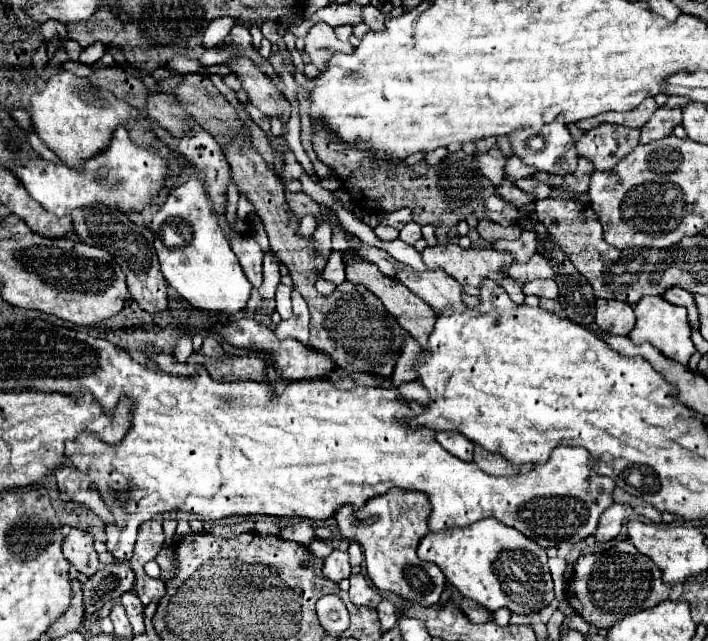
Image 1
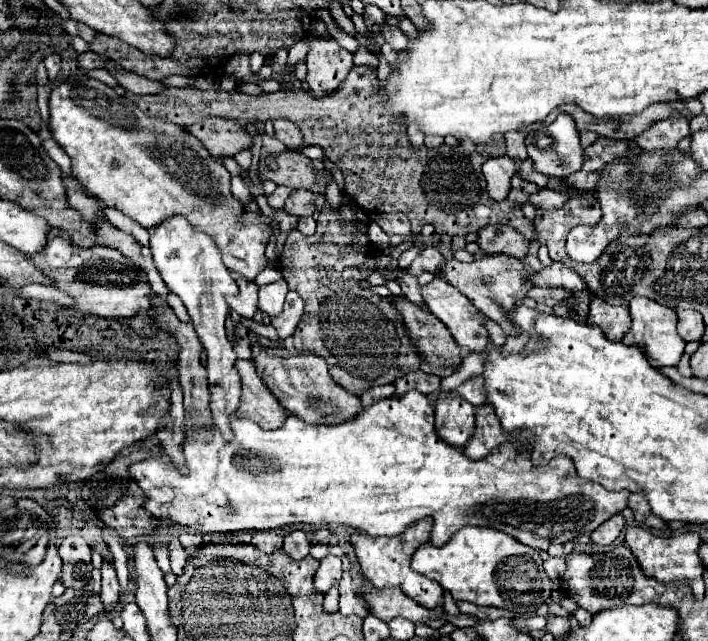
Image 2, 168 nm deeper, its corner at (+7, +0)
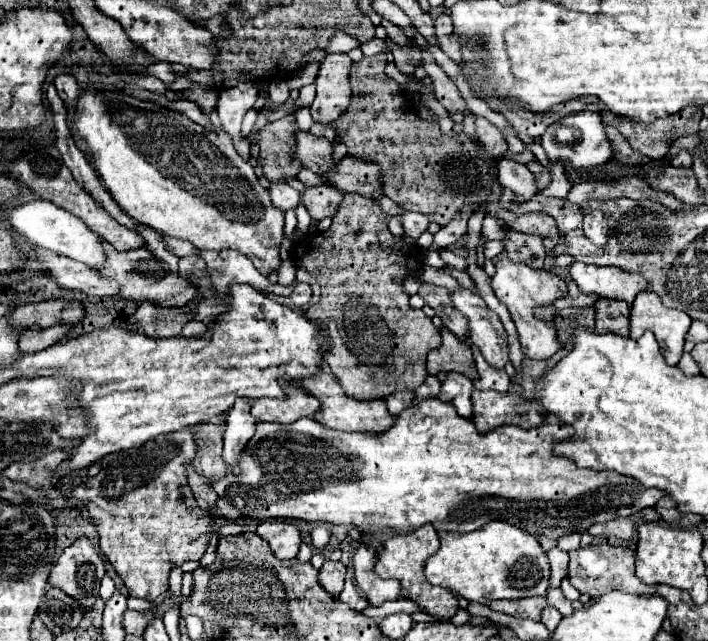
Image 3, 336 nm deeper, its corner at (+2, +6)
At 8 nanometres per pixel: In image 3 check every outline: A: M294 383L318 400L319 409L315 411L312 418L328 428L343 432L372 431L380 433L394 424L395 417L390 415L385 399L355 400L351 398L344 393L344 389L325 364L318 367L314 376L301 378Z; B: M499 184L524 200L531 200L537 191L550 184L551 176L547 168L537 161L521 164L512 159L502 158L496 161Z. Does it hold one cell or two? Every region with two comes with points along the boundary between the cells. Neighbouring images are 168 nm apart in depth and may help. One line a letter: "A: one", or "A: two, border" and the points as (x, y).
A: one
B: two, border (525, 164), (525, 167), (533, 176), (535, 186), (538, 189)

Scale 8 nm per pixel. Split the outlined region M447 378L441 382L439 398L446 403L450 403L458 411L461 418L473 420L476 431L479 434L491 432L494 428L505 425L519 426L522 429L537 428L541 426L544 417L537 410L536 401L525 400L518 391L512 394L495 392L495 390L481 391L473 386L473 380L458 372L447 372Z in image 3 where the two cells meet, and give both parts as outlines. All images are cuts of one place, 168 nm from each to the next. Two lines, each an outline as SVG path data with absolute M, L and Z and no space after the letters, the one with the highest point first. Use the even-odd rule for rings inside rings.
M447 372L447 378L441 382L439 398L450 403L458 411L461 418L472 420L473 404L472 391L474 391L473 380L458 372Z
M474 389L472 404L472 420L479 434L486 434L505 425L519 426L522 429L537 428L544 421L537 410L536 401L525 400L518 391L510 394Z

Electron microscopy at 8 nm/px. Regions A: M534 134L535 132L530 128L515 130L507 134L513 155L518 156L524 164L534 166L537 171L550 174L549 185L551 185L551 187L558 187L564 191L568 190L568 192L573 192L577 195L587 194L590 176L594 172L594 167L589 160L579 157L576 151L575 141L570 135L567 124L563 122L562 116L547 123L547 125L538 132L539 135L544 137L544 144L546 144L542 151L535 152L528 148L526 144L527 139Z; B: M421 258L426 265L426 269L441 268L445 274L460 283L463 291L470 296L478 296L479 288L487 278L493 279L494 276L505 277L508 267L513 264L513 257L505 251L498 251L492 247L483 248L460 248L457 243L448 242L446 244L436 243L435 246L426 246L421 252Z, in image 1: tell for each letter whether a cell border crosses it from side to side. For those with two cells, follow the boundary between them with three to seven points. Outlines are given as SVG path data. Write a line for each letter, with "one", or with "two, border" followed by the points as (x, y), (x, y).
A: two, border (578, 156), (576, 167), (573, 171), (563, 175), (551, 175)
B: one

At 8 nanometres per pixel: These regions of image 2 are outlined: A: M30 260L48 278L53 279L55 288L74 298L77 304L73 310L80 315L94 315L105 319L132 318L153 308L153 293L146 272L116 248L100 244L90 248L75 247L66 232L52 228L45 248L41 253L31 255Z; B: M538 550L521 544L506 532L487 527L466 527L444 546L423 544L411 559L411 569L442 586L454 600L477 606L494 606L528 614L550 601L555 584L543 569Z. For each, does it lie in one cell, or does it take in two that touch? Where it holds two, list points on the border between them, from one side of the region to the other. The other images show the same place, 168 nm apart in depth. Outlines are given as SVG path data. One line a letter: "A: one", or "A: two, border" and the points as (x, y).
A: one
B: one

